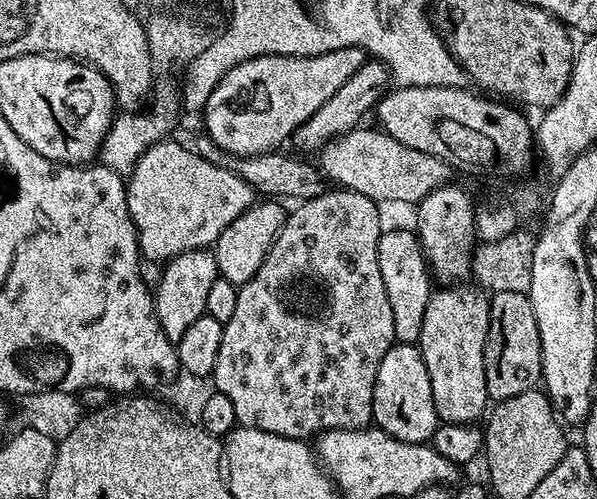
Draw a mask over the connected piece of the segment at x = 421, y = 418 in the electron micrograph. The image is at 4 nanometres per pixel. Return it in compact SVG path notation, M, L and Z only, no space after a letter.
M395 342L386 357L382 357L382 365L378 365L378 377L374 381L372 418L375 426L398 441L428 443L431 440L438 420L434 393L430 389L430 373L417 344Z

